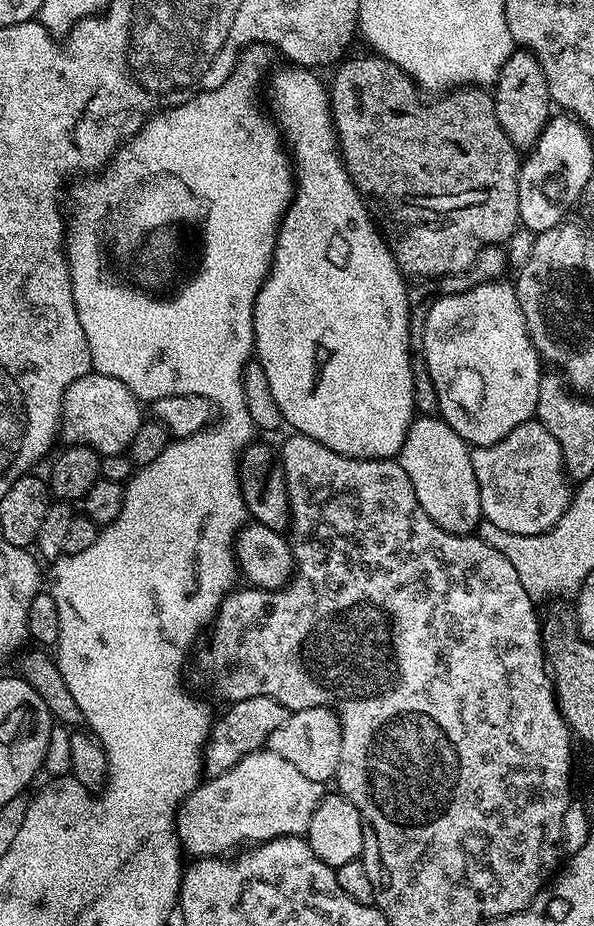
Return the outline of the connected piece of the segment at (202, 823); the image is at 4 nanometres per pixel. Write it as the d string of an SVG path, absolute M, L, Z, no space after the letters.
M271 750L251 752L228 772L208 779L189 794L176 815L180 843L192 858L223 857L253 842L307 833L310 818L314 818L318 802L326 795L321 781L306 778L286 758Z

